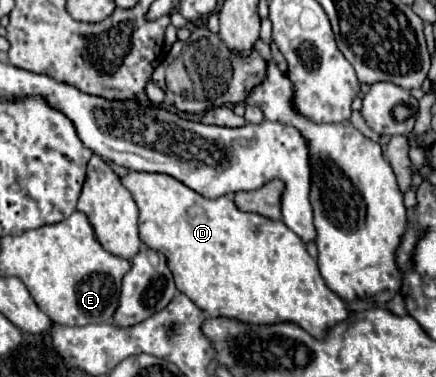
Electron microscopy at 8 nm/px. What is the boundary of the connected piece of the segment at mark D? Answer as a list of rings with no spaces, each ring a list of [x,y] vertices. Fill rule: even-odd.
[[[129,170],[127,176],[121,178],[121,184],[131,192],[139,208],[141,242],[151,250],[165,254],[177,290],[191,298],[207,316],[227,316],[251,324],[291,320],[315,338],[323,338],[337,322],[347,318],[349,310],[345,308],[345,300],[327,288],[317,262],[307,254],[305,244],[283,222],[241,212],[231,196],[207,200],[167,174]]]

